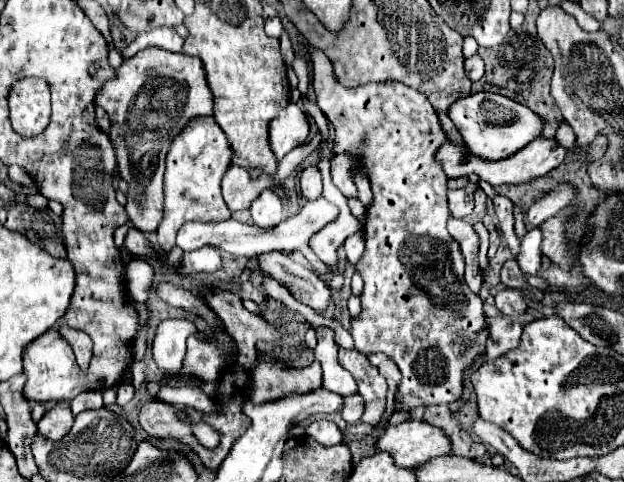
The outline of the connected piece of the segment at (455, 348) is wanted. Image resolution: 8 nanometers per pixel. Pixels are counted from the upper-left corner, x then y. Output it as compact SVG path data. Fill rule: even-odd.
M299 37L299 45L303 45L311 57L317 105L335 127L335 153L341 153L341 149L363 151L373 189L373 205L367 211L363 227L367 245L357 263L365 287L361 293L361 313L353 319L351 327L355 347L365 355L381 351L397 363L401 383L395 395L395 411L411 413L417 407L453 403L461 397L461 375L465 367L469 367L477 359L477 353L481 353L481 341L485 341L485 317L483 301L463 281L465 257L461 247L445 227L449 217L447 177L441 165L433 161L433 153L441 141L447 141L447 137L441 133L431 103L419 91L405 87L401 81L367 83L347 89L335 81L331 61L321 49L309 45L305 37ZM465 343L471 345L467 353Z

